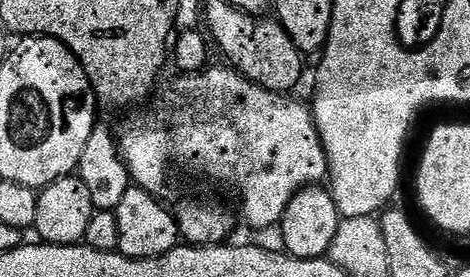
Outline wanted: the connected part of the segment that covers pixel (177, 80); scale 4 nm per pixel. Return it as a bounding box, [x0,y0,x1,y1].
[119,66,331,228]

